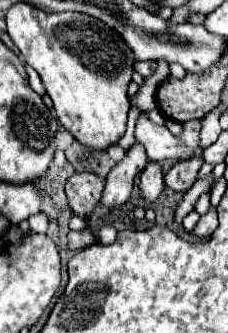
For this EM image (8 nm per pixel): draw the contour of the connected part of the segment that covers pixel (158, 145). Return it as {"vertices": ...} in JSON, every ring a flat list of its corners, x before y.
{"vertices":[[140,113,136,121,136,141,146,149,150,161,164,161,164,159,190,159,196,155,198,149,198,133,200,133,200,119,188,121,188,129,180,137,172,135,166,125,152,123,146,113]]}

